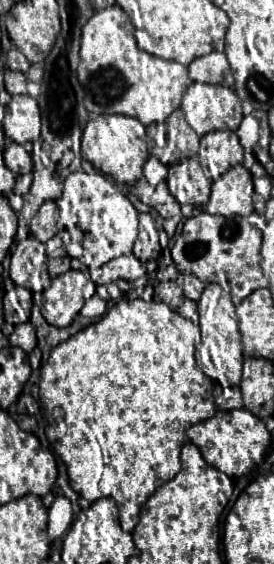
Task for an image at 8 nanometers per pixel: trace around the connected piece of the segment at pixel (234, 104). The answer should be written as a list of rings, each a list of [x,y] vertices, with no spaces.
[[[192,83],[182,97],[180,109],[198,137],[216,129],[236,131],[242,121],[242,103],[238,95],[234,89],[222,85]]]

